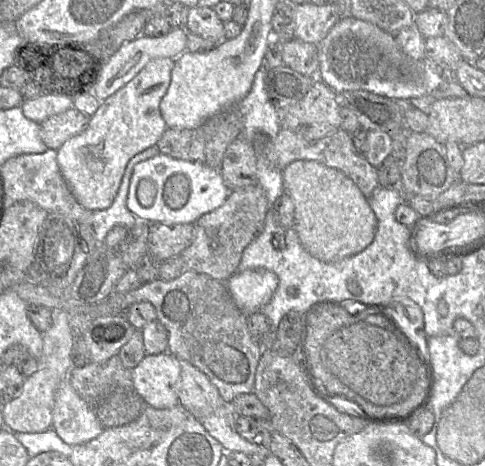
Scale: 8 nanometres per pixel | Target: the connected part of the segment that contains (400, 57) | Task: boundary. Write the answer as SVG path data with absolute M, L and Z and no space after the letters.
M346 15L330 29L317 45L318 77L335 93L366 90L391 99L426 96L444 81L443 70L431 60L414 60L399 46L395 35L378 26Z

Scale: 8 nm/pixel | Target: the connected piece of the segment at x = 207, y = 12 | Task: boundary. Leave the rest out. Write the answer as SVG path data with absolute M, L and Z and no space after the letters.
M189 7L185 29L215 43L225 39L223 22L217 16L213 7Z

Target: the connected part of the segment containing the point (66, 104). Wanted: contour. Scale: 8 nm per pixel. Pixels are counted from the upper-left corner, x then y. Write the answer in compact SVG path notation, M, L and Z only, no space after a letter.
M71 93L43 94L37 98L23 100L21 109L28 120L42 123L46 119L61 114L74 107Z

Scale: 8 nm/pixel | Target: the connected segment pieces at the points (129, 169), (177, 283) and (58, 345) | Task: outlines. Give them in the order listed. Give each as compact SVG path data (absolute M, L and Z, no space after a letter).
M155 145L134 155L125 167L121 184L112 204L106 209L95 210L92 212L93 228L98 243L104 242L105 237L113 227L121 225L131 228L137 223L137 221L142 221L137 219L127 207L127 195L130 180L133 174L133 169L137 163L152 158L159 153L160 152Z
M186 269L178 277L165 281L160 278L144 283L141 287L124 293L113 292L105 302L111 308L127 309L134 303L151 303L157 315L157 320L165 327L168 335L168 352L178 360L184 360L203 372L218 389L226 404L243 393L254 392L256 369L263 351L261 343L249 332L246 314L240 309L226 287L226 281Z
M65 308L55 311L51 327L43 333L43 349L39 359L40 368L23 383L20 394L1 408L5 428L19 433L43 432L52 427L55 392L72 369L71 351L75 336L70 328L70 313Z

